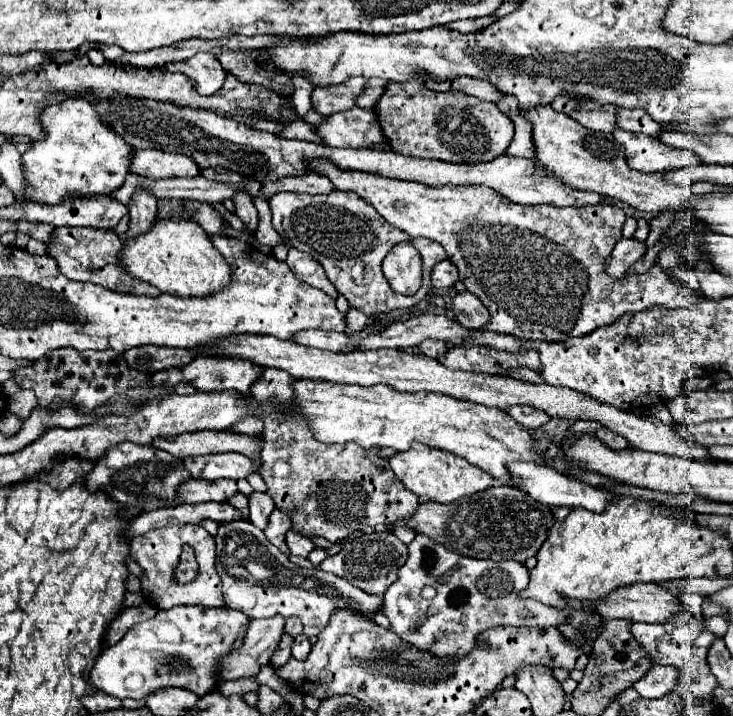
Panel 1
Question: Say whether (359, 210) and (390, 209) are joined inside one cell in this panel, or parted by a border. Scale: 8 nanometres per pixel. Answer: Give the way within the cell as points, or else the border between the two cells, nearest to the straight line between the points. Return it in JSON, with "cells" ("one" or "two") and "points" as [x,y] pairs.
{"cells":"two","points":[[335,190],[352,192],[358,195],[358,197],[362,197],[366,203],[372,205],[382,215],[383,220],[406,232],[407,236],[418,238]]}

